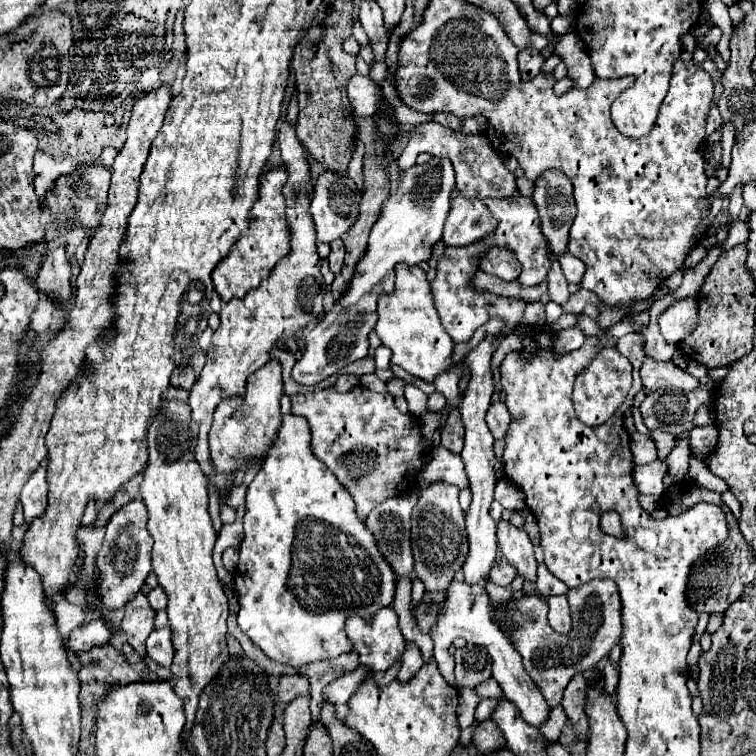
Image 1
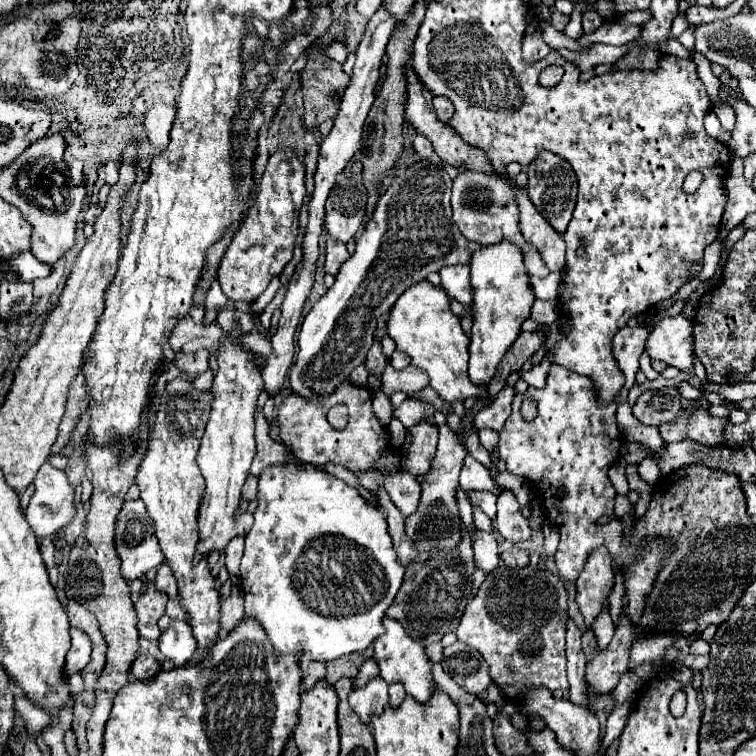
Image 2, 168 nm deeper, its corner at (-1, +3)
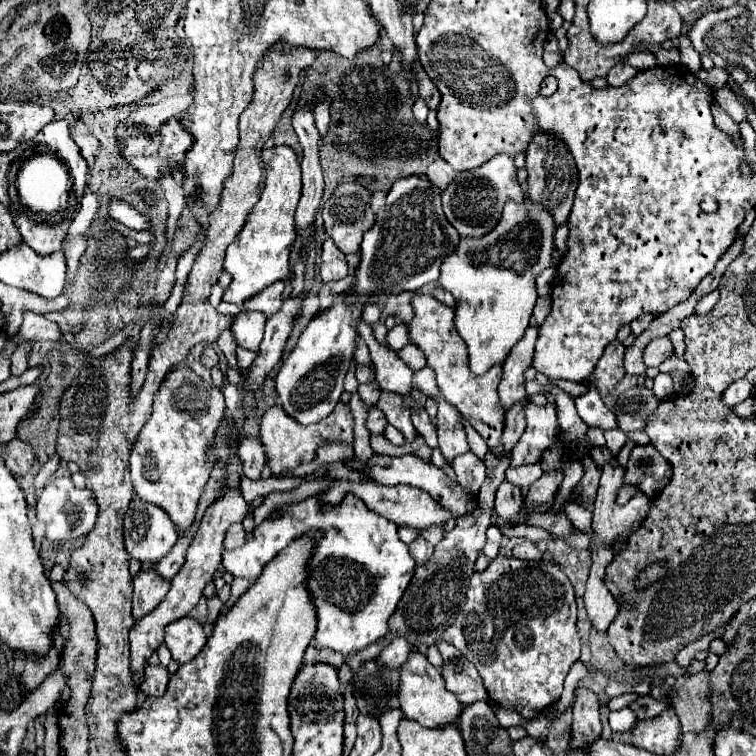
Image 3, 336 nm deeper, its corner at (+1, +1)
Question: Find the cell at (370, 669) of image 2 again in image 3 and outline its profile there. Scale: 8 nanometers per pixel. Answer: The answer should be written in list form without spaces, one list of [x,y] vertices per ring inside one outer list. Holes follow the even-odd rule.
[[[394,638],[378,656],[378,662],[390,668],[398,668],[402,666],[402,662],[408,660],[408,654],[412,652],[412,644],[406,638]]]

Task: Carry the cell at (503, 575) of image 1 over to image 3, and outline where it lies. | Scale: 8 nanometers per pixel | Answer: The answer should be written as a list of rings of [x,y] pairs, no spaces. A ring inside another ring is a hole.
[[[524,540],[524,542],[520,542],[518,546],[514,546],[512,548],[512,554],[516,556],[516,558],[520,558],[520,560],[540,560],[542,558],[542,552],[536,548],[536,544],[534,542],[530,542],[530,540]]]

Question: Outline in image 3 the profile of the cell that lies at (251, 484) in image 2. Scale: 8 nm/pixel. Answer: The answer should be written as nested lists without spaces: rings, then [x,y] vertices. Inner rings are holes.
[[[242,436],[238,446],[238,456],[242,460],[242,472],[250,480],[260,480],[260,472],[266,464],[266,454],[262,442],[256,436]]]

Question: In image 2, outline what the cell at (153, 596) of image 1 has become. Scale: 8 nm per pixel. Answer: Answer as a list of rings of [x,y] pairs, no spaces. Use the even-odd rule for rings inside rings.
[[[162,564],[160,568],[158,568],[158,574],[156,574],[156,580],[154,580],[154,584],[156,584],[156,590],[158,592],[164,592],[166,596],[176,596],[176,578],[172,578],[172,572],[168,572],[168,564]]]

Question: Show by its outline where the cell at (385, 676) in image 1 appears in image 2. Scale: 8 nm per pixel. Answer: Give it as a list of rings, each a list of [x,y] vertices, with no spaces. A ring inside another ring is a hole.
[[[376,676],[364,688],[354,688],[348,696],[348,702],[350,708],[366,724],[370,724],[370,716],[380,714],[384,704],[388,704],[388,684],[380,676]]]

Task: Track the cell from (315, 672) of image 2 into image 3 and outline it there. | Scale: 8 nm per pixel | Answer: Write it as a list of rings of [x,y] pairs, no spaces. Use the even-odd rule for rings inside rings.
[[[320,650],[320,654],[318,654],[318,658],[316,658],[318,662],[326,662],[326,664],[330,664],[330,666],[334,666],[334,668],[340,668],[342,664],[344,664],[344,656],[342,654],[338,654],[338,652],[334,652],[334,650]]]

